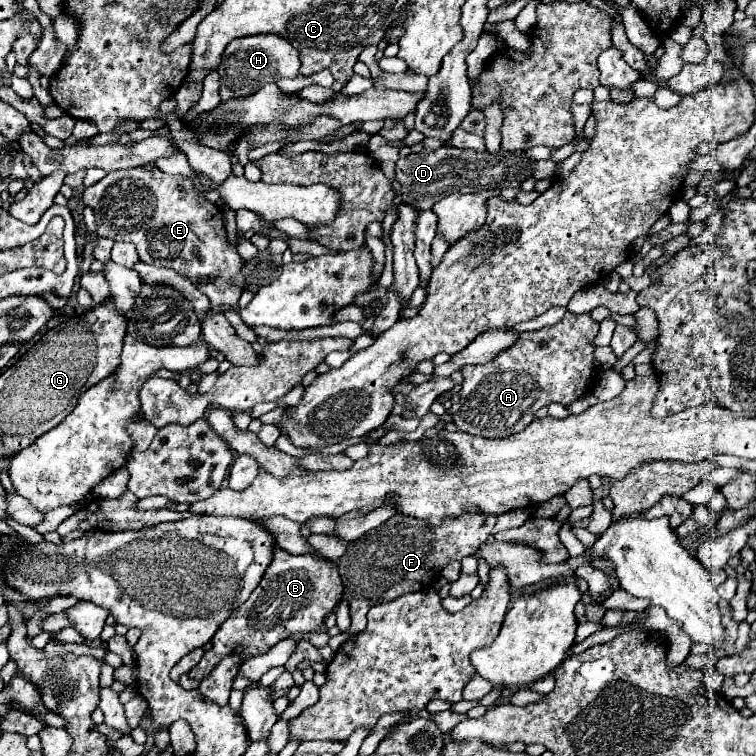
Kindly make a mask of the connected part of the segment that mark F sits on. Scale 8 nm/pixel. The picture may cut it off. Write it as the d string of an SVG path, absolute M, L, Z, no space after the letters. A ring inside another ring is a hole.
M395 515L375 531L363 535L363 539L353 541L339 561L339 575L343 581L343 599L351 609L351 635L367 625L367 611L383 601L397 599L405 593L431 589L431 585L441 577L441 569L451 561L461 561L465 555L475 555L479 545L487 541L497 515L463 515L459 519L447 519L441 527L431 525L425 519Z

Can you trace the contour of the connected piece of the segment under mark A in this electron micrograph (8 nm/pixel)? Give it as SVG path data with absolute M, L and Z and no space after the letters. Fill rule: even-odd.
M567 313L557 325L551 325L551 327L543 327L543 329L537 329L537 331L527 331L523 335L523 339L519 339L519 343L515 343L515 347L511 347L511 351L503 351L503 355L497 355L491 363L485 363L485 365L467 365L463 367L463 383L461 383L461 399L459 403L455 403L451 407L453 411L453 423L457 425L459 431L465 431L465 433L471 433L471 435L479 435L479 437L509 437L509 435L515 435L515 433L521 433L533 419L535 419L535 411L549 405L549 403L561 403L561 405L569 405L573 401L577 401L581 395L589 393L591 387L593 387L593 381L595 381L595 357L593 357L593 351L597 349L595 343L593 343L593 337L597 335L597 321L591 319L589 313L583 313L583 315L575 315L575 313Z

